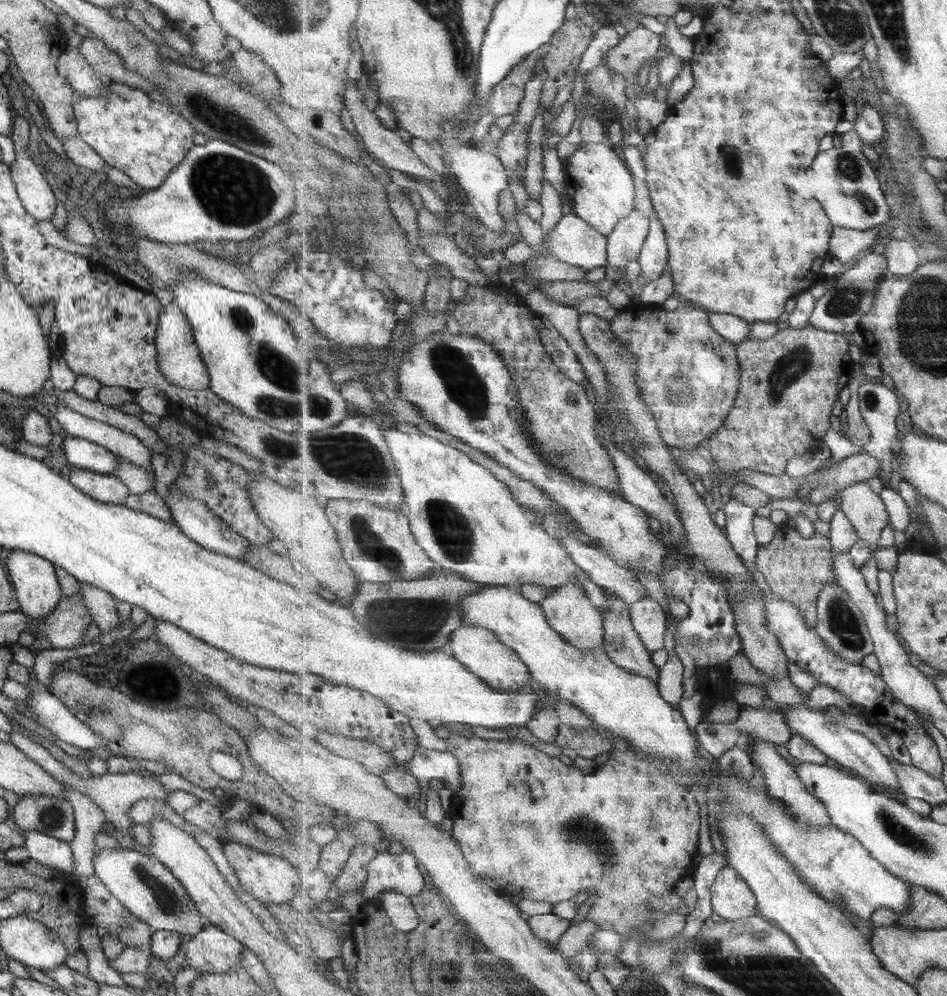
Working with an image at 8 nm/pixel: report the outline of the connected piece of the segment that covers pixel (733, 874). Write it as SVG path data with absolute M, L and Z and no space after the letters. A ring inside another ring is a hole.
M728 864L711 886L711 906L716 918L739 920L757 914L758 900L749 883Z

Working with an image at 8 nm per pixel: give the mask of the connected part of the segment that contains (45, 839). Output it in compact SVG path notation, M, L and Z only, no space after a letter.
M27 830L23 836L29 859L57 872L69 874L70 868L74 865L69 844L41 834L37 830Z

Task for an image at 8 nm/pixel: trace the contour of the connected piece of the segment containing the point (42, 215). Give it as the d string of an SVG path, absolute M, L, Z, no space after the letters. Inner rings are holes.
M15 113L10 130L13 159L8 169L25 212L36 222L51 222L57 200L39 168L27 155L28 130L27 119Z

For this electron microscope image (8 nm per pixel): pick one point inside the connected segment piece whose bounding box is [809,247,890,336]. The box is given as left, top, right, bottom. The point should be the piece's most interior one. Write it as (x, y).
(849, 297)

